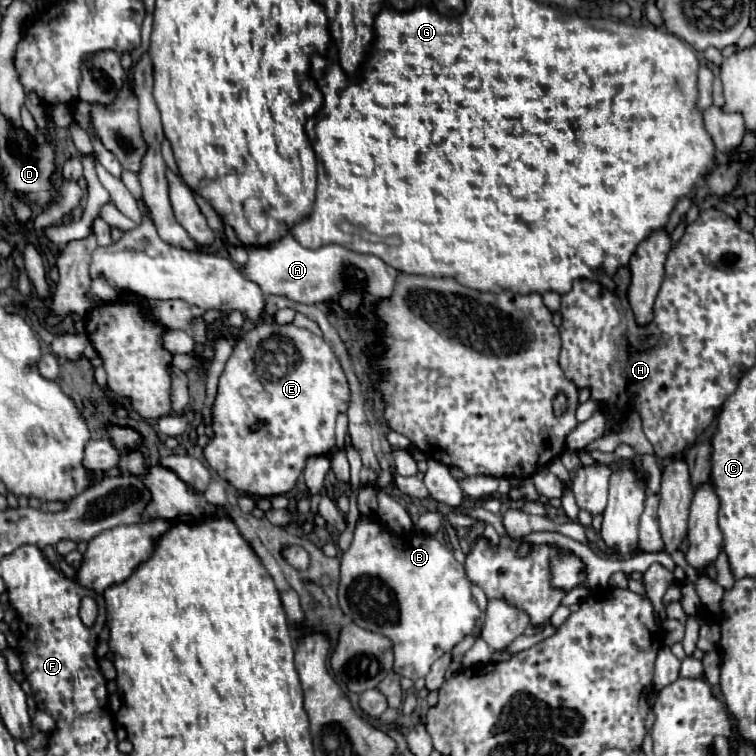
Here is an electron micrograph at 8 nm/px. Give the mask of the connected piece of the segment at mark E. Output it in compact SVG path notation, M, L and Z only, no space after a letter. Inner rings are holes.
M257 324L253 330L249 330L233 348L233 354L231 358L227 360L225 364L225 370L219 378L219 392L217 392L217 398L215 398L215 406L213 406L213 430L215 430L215 438L209 440L209 444L205 446L205 458L209 462L209 466L213 470L217 470L217 474L221 478L225 478L227 482L231 482L239 492L243 494L249 494L249 496L259 496L259 498L269 498L269 496L277 496L277 494L285 494L289 492L299 474L303 472L307 460L311 456L325 456L329 452L335 450L335 420L341 412L347 412L349 408L349 402L351 402L351 390L349 390L349 382L347 382L347 376L341 368L341 362L339 358L335 356L333 348L329 342L323 340L323 336L315 336L313 332L305 330L305 328L297 328L295 324ZM257 420L267 420L267 424L259 430L259 432L251 432L251 424L257 422Z

